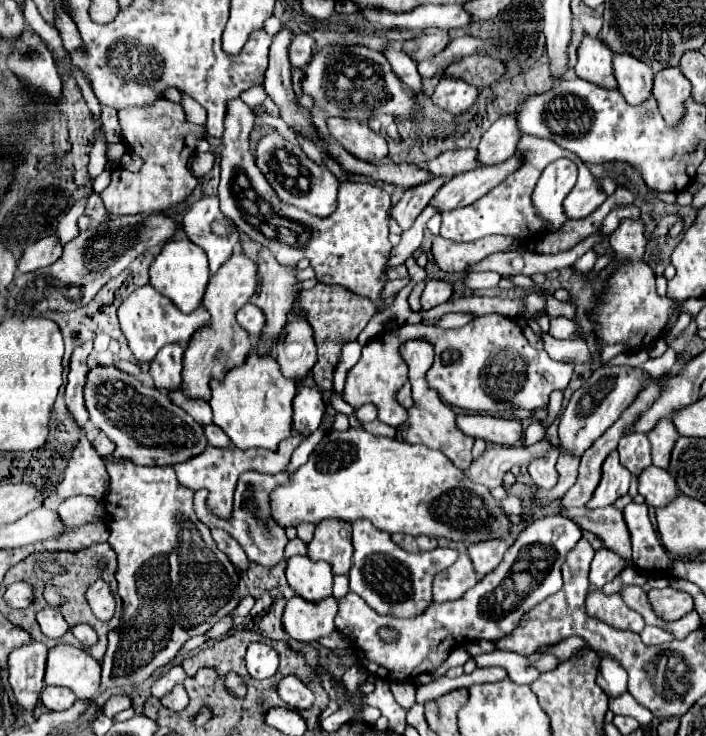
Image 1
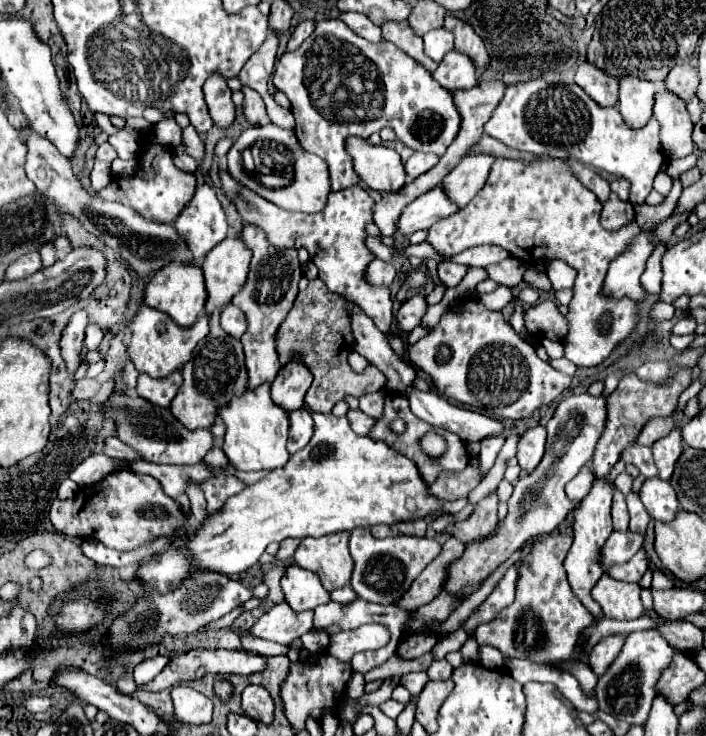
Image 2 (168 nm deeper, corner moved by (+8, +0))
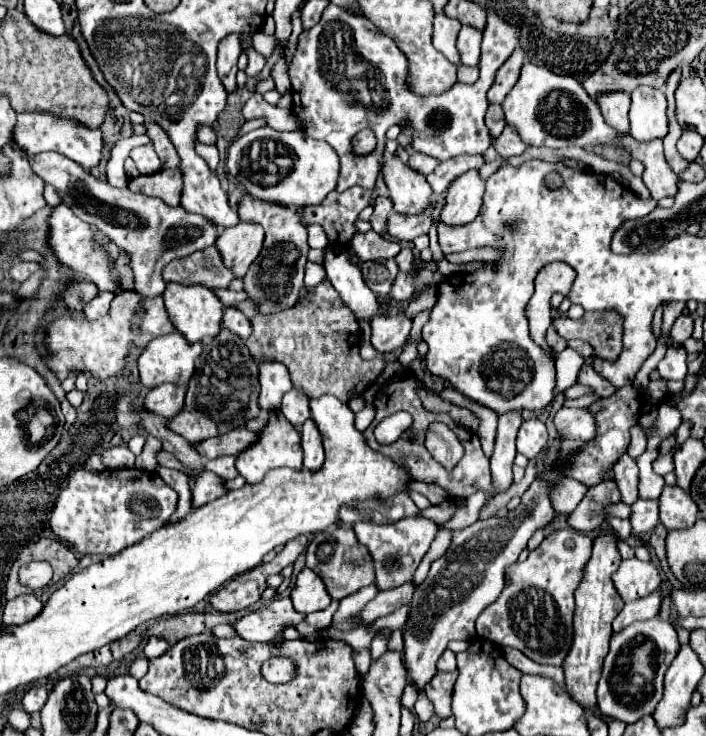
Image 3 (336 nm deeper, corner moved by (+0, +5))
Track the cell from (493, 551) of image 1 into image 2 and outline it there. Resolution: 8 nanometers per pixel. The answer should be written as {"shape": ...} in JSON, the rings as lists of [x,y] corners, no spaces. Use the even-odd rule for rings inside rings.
{"shape":[[[490,492],[488,496],[484,496],[476,506],[474,512],[462,520],[454,524],[452,534],[456,538],[460,538],[464,544],[468,544],[468,540],[476,540],[476,536],[486,536],[488,532],[492,532],[492,528],[496,528],[496,512],[498,512],[498,496],[496,492]]]}

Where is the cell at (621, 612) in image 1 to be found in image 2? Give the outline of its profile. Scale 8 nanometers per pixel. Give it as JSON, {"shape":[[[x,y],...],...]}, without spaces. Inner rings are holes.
{"shape":[[[604,574],[596,586],[592,588],[592,596],[600,602],[606,618],[614,620],[634,620],[644,614],[644,606],[640,602],[640,584],[620,582]]]}

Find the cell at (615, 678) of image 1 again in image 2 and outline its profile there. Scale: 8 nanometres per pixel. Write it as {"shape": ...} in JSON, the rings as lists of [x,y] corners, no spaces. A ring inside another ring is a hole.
{"shape":[[[612,634],[612,636],[602,638],[592,648],[592,652],[588,656],[588,664],[596,672],[596,676],[600,676],[600,672],[604,672],[604,668],[608,668],[608,664],[612,664],[612,660],[620,654],[622,644],[624,644],[624,634]]]}

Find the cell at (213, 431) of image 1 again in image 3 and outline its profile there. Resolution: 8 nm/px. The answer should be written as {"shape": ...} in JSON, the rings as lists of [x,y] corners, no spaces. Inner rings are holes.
{"shape":[[[230,455],[228,457],[216,457],[216,459],[206,461],[206,469],[214,471],[216,475],[220,475],[224,479],[234,479],[234,477],[238,477],[234,461],[236,461],[236,457],[230,457]]]}

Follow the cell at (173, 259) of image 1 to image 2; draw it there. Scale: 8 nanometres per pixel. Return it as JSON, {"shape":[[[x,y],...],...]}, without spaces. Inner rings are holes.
{"shape":[[[192,262],[168,264],[164,272],[158,272],[156,276],[152,276],[152,284],[148,284],[148,288],[144,290],[144,304],[168,314],[182,328],[190,328],[196,322],[196,318],[204,310],[206,298],[208,294],[206,294],[202,270]]]}

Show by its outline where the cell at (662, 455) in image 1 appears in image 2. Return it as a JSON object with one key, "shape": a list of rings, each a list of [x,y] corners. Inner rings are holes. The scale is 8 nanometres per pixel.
{"shape":[[[672,430],[668,436],[664,436],[662,440],[658,440],[656,444],[652,444],[652,452],[654,452],[654,462],[658,466],[658,476],[662,480],[670,480],[674,466],[682,454],[684,446],[682,446],[682,436],[678,430]]]}

